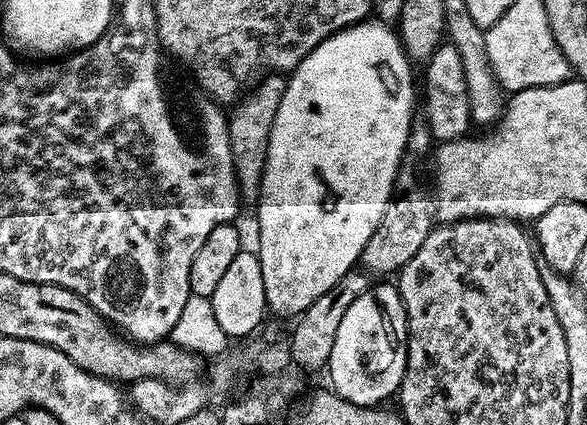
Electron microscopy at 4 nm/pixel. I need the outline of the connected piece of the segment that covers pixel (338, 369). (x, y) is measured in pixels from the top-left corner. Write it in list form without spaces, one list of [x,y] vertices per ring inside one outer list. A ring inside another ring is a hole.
[[[374,284],[351,303],[343,323],[339,323],[327,366],[333,392],[353,405],[377,407],[385,403],[400,390],[407,363],[406,340],[405,308],[396,284]]]

